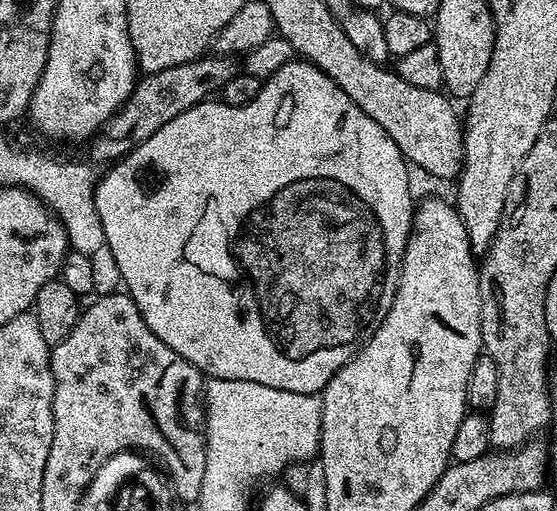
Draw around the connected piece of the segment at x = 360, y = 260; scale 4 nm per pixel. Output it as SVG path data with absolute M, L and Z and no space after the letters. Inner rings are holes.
M303 59L288 61L267 77L267 80L261 84L258 95L254 95L254 99L250 99L250 103L246 103L246 107L230 107L219 99L209 99L202 102L201 105L190 107L190 111L182 111L182 115L170 119L170 123L166 123L166 127L158 127L158 131L154 131L154 135L150 135L150 139L146 139L146 143L134 147L134 151L121 157L109 169L112 170L109 173L105 172L101 176L100 182L96 184L94 203L98 207L98 219L102 219L104 244L107 252L112 252L112 257L116 260L116 269L120 272L121 279L124 280L123 288L128 296L134 299L142 319L146 319L146 327L150 327L150 331L154 331L154 335L158 335L158 339L162 339L162 343L166 343L166 347L178 351L178 355L182 355L182 359L186 359L191 365L198 367L201 373L209 378L238 379L250 383L262 383L262 387L278 387L278 391L319 394L326 387L326 383L330 383L330 379L335 373L372 338L374 331L378 331L382 319L386 319L386 311L390 311L390 307L394 303L394 295L398 291L402 259L406 251L408 236L412 230L414 200L412 201L412 185L408 182L410 165L404 153L398 151L394 139L390 139L390 135L386 131L382 131L382 127L378 127L378 123L374 123L374 119L370 119L370 115L366 115L366 111L362 111L362 107L358 107L358 103L354 103L354 99L350 99L350 95L346 95L346 91L342 91L342 87L338 87L338 83L330 75L322 72L317 65L312 65L311 62Z

